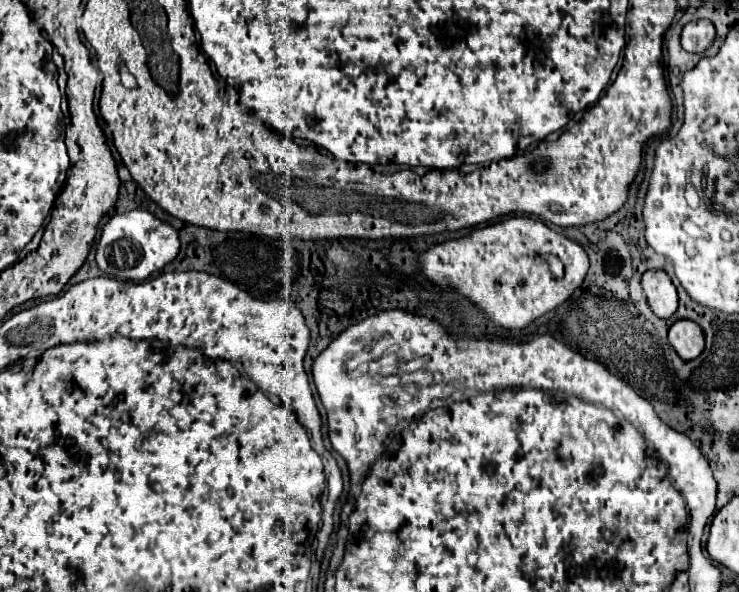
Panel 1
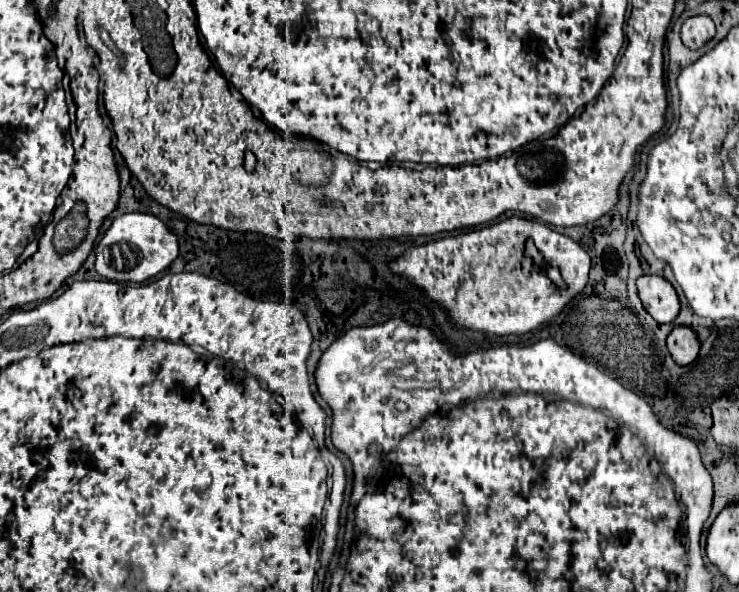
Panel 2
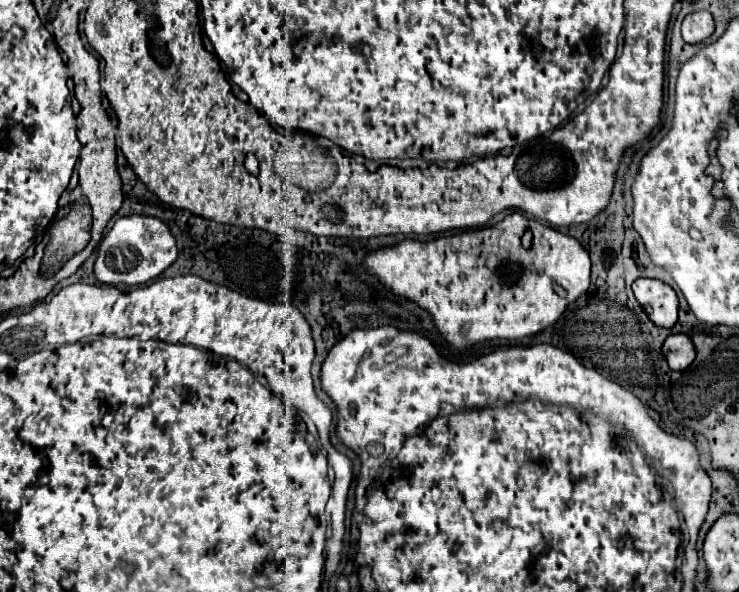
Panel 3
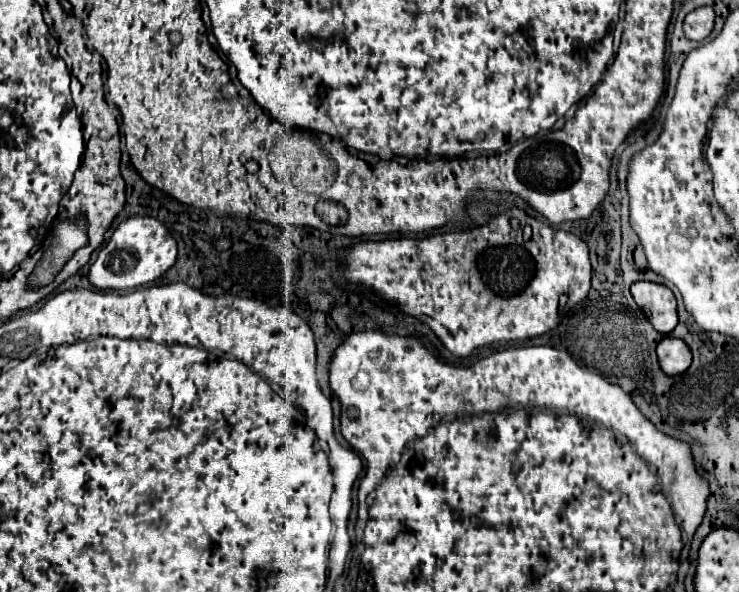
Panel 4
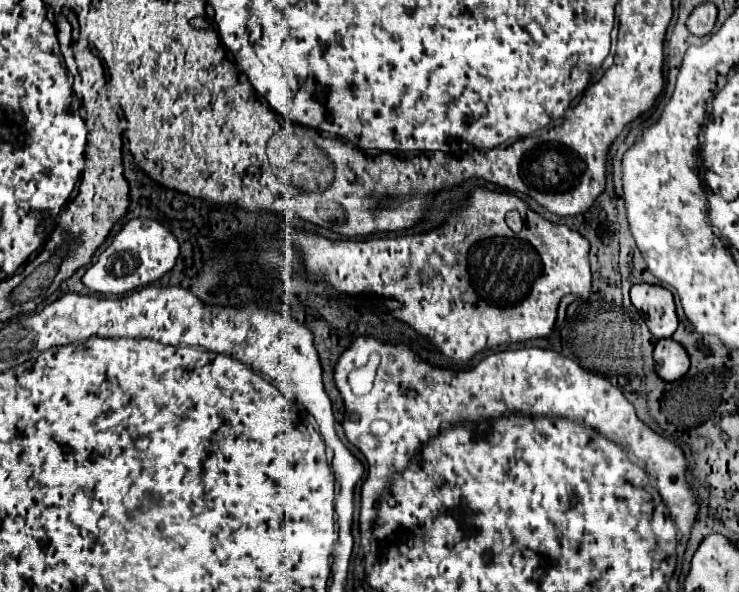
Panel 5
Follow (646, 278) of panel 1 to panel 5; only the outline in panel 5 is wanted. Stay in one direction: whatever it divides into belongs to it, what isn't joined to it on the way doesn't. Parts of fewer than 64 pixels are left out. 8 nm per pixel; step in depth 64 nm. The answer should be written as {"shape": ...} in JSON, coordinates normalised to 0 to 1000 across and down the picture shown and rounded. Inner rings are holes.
{"shape":[[[861,480],[853,490],[858,520],[869,530],[877,557],[888,574],[907,571],[917,554],[912,503],[901,486],[882,480]]]}

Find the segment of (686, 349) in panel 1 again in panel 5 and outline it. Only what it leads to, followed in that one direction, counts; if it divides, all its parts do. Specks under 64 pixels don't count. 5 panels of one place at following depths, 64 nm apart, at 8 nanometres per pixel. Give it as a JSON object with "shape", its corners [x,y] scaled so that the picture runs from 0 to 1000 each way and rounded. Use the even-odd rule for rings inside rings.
{"shape":[[[909,571],[893,574],[885,588],[885,625],[899,645],[920,642],[934,618],[934,605],[928,591],[915,581]]]}

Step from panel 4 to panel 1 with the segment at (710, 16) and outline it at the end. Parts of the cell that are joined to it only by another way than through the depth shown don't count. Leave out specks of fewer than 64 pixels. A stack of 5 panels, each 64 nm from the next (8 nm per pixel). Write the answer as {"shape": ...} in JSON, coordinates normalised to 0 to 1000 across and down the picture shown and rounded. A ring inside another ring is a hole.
{"shape":[[[936,34],[923,47],[923,78],[931,88],[950,91],[966,68],[966,44],[958,34]]]}

